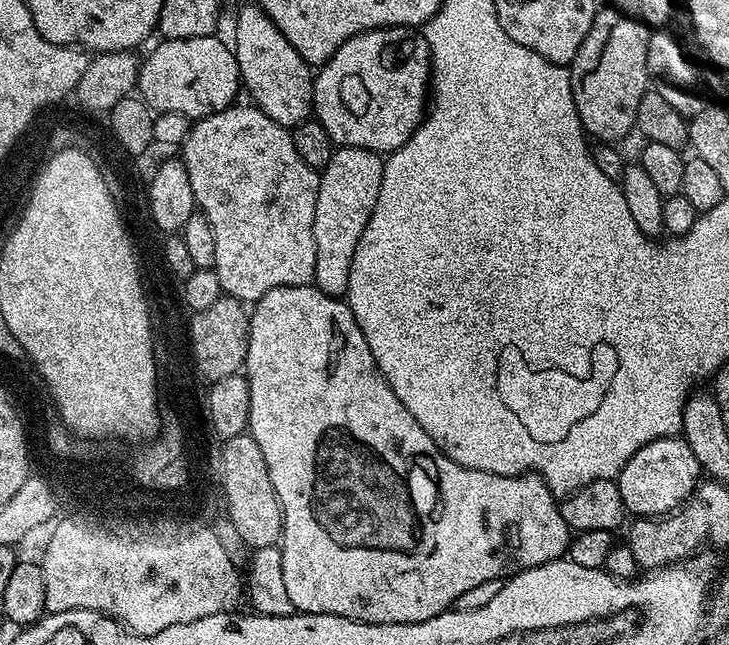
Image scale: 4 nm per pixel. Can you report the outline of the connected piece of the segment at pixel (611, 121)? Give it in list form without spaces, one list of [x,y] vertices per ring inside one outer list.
[[[601,7],[597,11],[594,22],[570,65],[572,97],[576,103],[576,115],[581,128],[593,141],[615,145],[623,141],[627,132],[636,128],[638,102],[642,102],[642,98],[650,90],[650,84],[648,84],[649,35],[649,25],[645,24],[639,15],[631,16],[630,13],[623,12],[620,8]]]

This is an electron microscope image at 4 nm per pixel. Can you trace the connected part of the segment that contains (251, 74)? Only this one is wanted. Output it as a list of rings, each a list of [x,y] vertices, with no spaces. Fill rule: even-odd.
[[[255,3],[237,11],[238,30],[234,51],[240,67],[240,78],[245,93],[252,95],[251,103],[261,108],[274,122],[285,126],[303,124],[313,115],[312,81],[313,69],[286,42],[286,38],[274,26],[274,22]]]

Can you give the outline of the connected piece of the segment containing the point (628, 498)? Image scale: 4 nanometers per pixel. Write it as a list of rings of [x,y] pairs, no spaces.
[[[676,436],[642,446],[642,450],[626,462],[618,477],[625,509],[636,518],[659,518],[675,512],[681,504],[692,499],[701,480],[702,469],[698,458],[694,458],[694,450],[690,450],[683,438]]]

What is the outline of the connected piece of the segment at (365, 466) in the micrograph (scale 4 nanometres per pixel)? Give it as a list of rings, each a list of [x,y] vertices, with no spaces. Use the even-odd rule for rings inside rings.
[[[307,283],[275,288],[261,300],[255,301],[248,322],[246,379],[250,390],[247,431],[254,442],[258,442],[262,458],[266,458],[270,482],[274,482],[274,490],[284,512],[284,530],[278,547],[282,554],[282,578],[286,582],[286,594],[290,594],[290,602],[297,613],[345,616],[351,620],[361,620],[364,624],[417,624],[449,611],[455,605],[452,604],[455,600],[462,599],[467,592],[491,580],[499,581],[528,568],[549,564],[567,553],[570,529],[562,518],[557,497],[552,495],[544,478],[535,474],[490,474],[462,466],[447,456],[433,442],[430,434],[418,426],[414,414],[410,414],[402,402],[398,402],[398,394],[390,390],[386,378],[374,362],[374,354],[370,354],[370,346],[366,346],[366,338],[354,314],[343,299],[327,296],[321,288]]]

